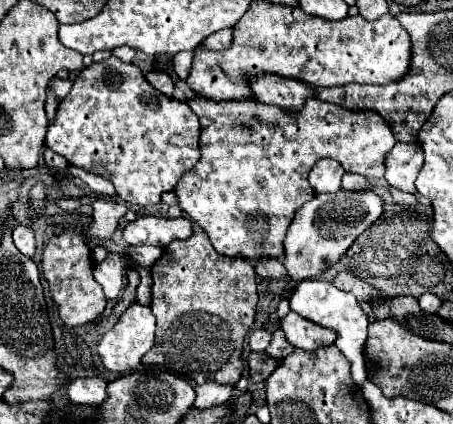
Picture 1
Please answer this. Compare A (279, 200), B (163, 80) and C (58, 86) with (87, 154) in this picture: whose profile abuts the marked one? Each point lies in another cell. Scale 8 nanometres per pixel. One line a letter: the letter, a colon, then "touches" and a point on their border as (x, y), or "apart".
A: touches (198, 143)
B: touches (155, 87)
C: touches (69, 90)

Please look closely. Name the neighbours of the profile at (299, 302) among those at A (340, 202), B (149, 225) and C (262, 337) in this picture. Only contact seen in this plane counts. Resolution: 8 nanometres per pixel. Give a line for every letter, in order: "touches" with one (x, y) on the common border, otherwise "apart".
A: touches (309, 278)
B: apart
C: apart

